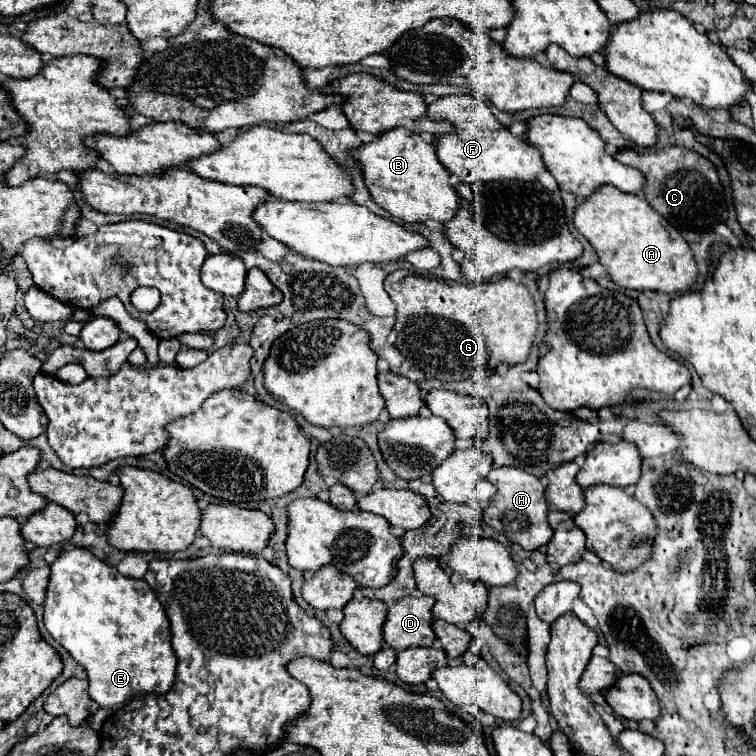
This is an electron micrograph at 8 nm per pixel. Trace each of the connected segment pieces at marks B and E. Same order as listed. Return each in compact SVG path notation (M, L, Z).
M393 128L381 134L375 142L363 144L359 152L355 152L355 158L361 162L371 198L403 222L447 222L455 216L459 196L455 196L455 188L449 184L451 174L437 158L437 148L433 142L427 142L411 130Z
M65 550L57 562L51 564L51 578L45 596L43 622L49 634L81 664L89 678L89 696L111 712L129 704L135 696L167 694L175 684L177 656L171 648L171 624L163 604L145 580L125 578L117 568L105 564L87 550Z

